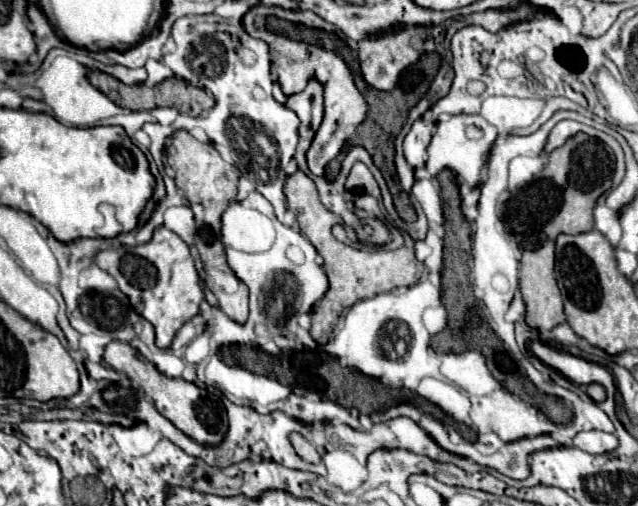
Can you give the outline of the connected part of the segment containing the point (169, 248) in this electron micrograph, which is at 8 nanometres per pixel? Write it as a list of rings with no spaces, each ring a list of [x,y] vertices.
[[[159,226],[149,242],[137,246],[119,244],[117,248],[101,250],[93,256],[93,262],[115,278],[119,290],[129,298],[135,312],[153,324],[155,344],[159,348],[169,348],[175,332],[199,312],[203,290],[189,246],[165,226]]]

